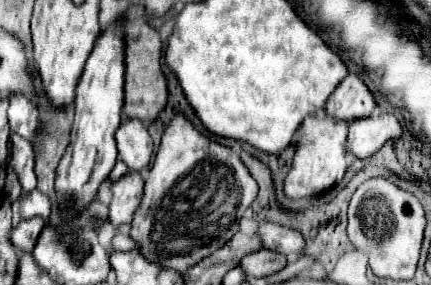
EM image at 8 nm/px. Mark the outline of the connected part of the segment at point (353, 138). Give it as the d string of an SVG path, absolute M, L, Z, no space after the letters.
M376 114L354 120L346 138L346 156L364 160L378 152L388 140L402 136L402 124L394 114Z

